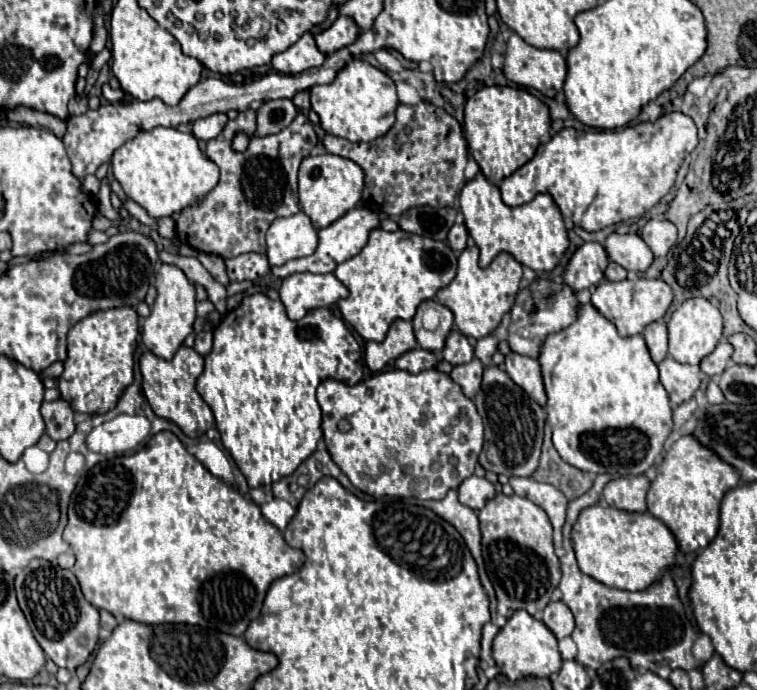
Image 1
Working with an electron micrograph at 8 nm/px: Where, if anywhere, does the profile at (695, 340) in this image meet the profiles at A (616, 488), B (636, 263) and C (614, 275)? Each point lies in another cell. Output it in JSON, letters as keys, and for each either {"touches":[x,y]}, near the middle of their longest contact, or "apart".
{"A":"apart","B":"apart","C":"apart"}

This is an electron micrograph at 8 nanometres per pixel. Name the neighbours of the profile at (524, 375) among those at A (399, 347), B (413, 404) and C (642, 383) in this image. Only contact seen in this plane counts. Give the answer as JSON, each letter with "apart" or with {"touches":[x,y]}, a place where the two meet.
{"A":"apart","B":"apart","C":{"touches":[543,383]}}

